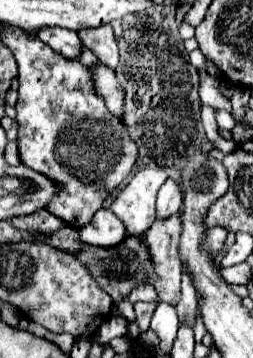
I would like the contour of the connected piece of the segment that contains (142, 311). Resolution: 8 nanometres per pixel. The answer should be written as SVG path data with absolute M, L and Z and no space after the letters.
M152 302L152 304L134 304L134 310L136 310L136 322L138 322L140 330L146 332L148 326L150 326L150 318L156 310L156 302Z

